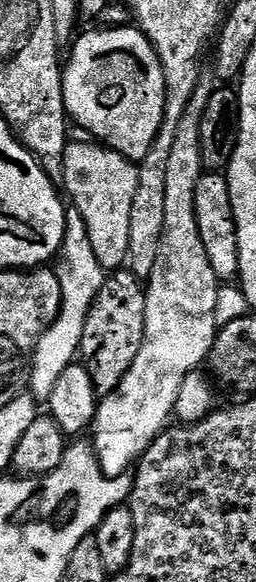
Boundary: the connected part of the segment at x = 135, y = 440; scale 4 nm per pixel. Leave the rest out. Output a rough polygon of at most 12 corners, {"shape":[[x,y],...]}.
{"shape":[[200,78],[165,165],[165,229],[145,341],[95,412],[93,450],[122,476],[208,362],[219,278],[197,229]]}

